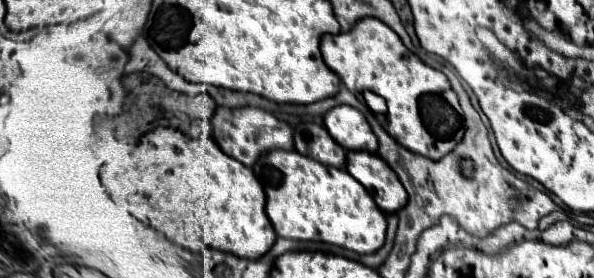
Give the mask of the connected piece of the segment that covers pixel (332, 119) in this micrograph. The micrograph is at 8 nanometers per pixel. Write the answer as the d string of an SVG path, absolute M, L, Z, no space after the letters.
M337 106L325 116L325 128L347 150L377 152L377 138L365 116L353 106Z

